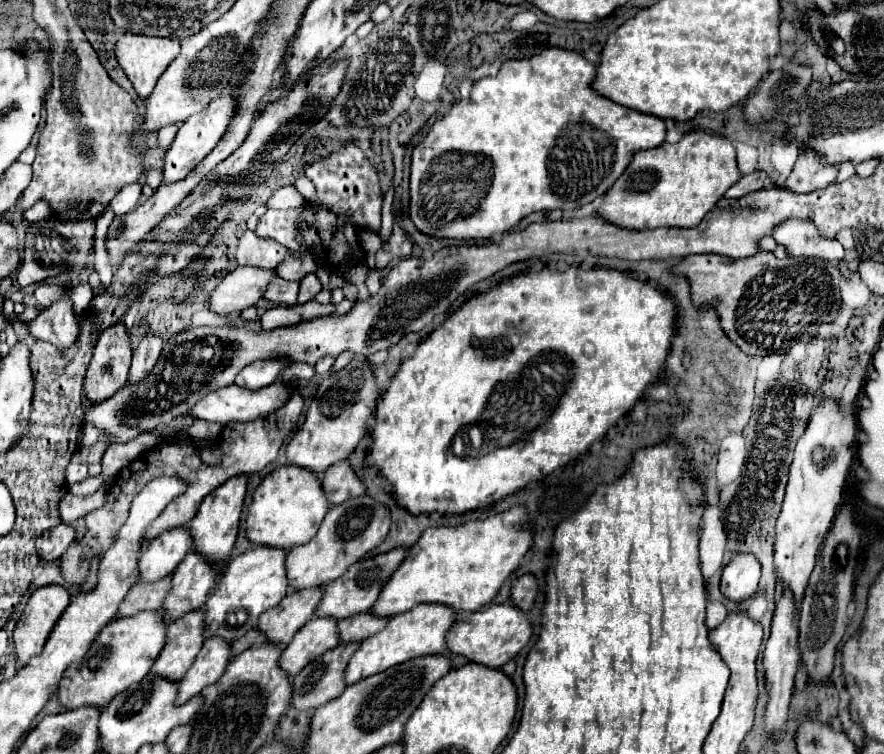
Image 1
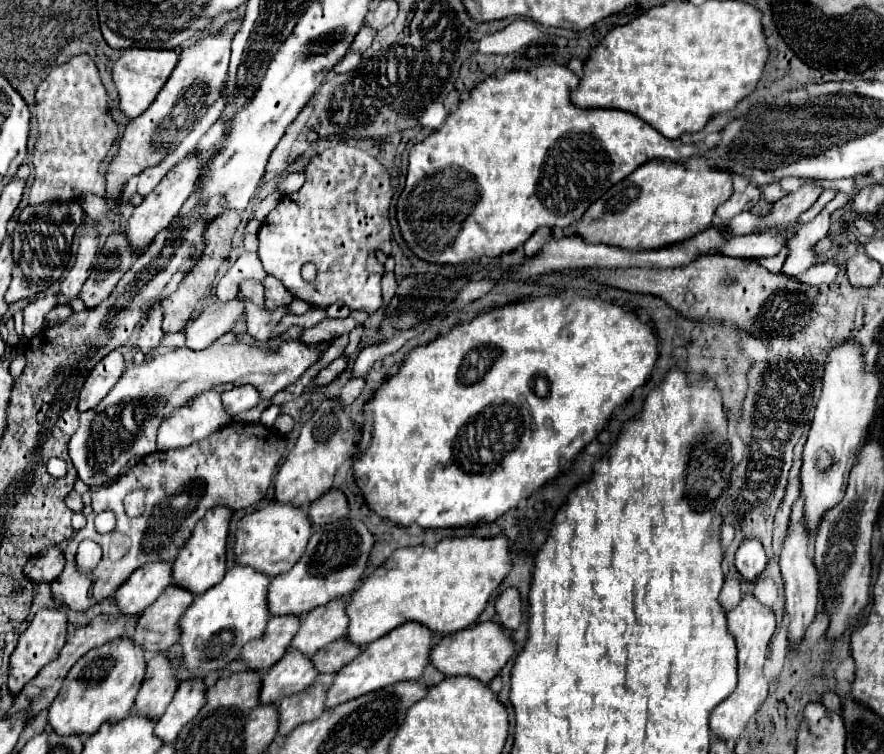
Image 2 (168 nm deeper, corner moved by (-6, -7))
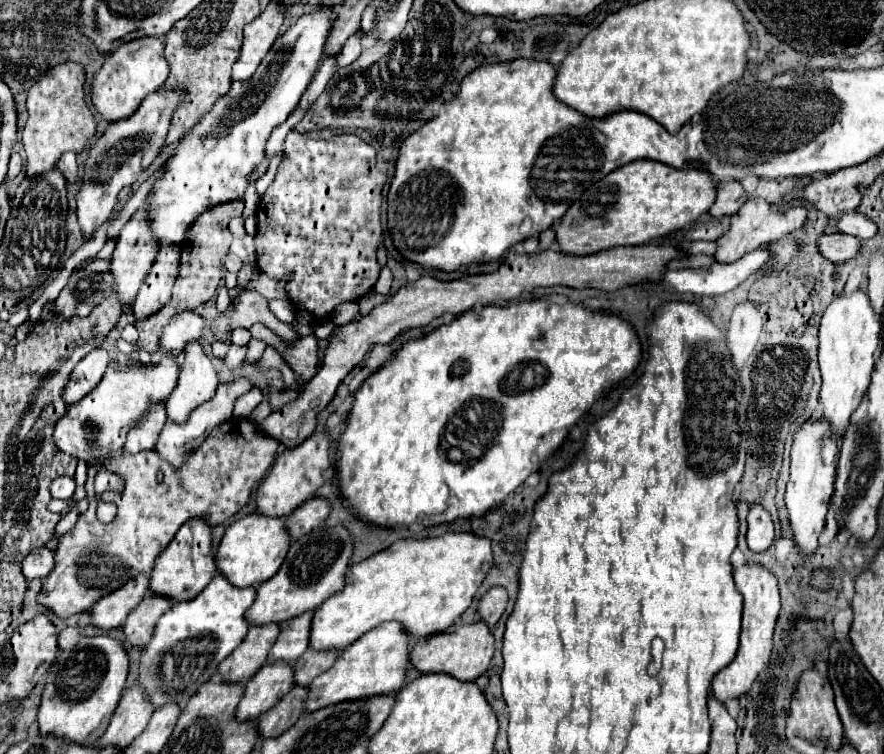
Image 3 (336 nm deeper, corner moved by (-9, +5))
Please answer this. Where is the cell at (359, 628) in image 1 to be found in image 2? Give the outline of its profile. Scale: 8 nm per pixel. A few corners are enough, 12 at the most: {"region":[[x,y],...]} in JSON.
{"region":[[346,637],[314,653],[320,673],[336,673],[362,653]]}

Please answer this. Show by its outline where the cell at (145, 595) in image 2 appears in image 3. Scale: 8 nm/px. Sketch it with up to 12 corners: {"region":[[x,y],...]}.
{"region":[[137,575],[91,609],[91,625],[113,629],[149,591],[149,577]]}

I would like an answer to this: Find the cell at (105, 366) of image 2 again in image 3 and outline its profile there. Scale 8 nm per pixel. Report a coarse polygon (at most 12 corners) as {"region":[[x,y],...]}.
{"region":[[105,349],[77,363],[63,391],[67,405],[81,401],[109,367]]}

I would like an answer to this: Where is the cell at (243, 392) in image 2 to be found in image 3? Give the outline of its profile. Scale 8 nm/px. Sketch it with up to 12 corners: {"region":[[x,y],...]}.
{"region":[[247,379],[219,385],[185,423],[167,419],[157,455],[179,471],[185,459],[231,419]]}

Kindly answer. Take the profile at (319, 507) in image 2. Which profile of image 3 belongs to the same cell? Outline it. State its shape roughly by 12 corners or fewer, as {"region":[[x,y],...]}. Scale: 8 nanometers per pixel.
{"region":[[325,499],[305,501],[285,517],[291,541],[317,529],[329,515]]}

